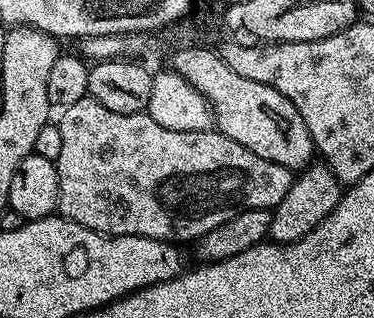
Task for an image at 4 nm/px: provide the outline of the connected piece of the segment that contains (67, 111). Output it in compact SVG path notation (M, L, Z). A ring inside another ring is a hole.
M90 97L76 101L73 105L62 108L61 117L57 122L61 129L61 157L55 159L57 181L59 182L58 214L64 219L72 219L77 225L85 225L85 229L96 231L102 235L140 235L150 239L162 239L164 243L176 245L190 244L192 241L202 239L209 229L217 229L217 225L225 225L233 217L245 213L249 209L273 209L289 193L293 173L285 165L277 165L273 161L265 161L265 157L257 157L245 145L237 145L229 137L222 135L217 129L209 131L178 131L165 129L153 121L146 113L141 115L126 115L125 113L112 113L101 105L101 101Z

